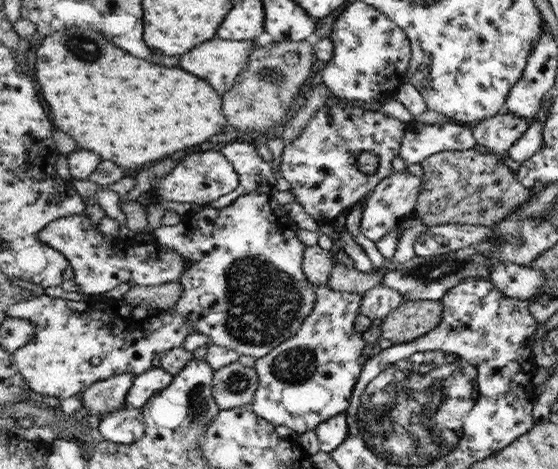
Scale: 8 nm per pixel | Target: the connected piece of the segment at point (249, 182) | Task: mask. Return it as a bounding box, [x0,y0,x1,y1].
[208,141,276,209]

